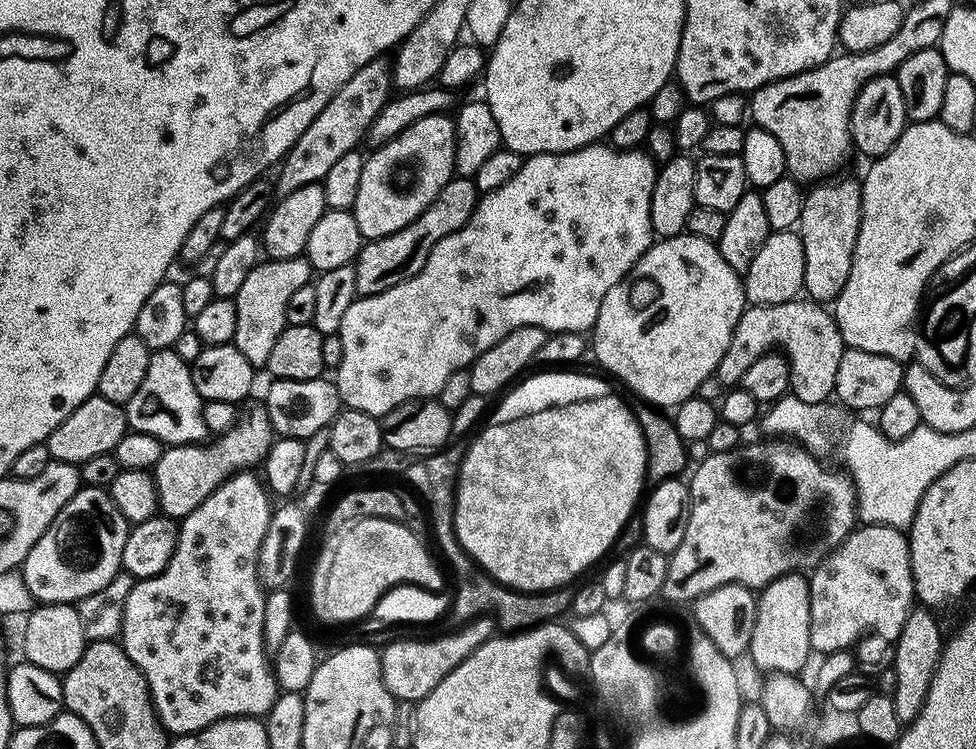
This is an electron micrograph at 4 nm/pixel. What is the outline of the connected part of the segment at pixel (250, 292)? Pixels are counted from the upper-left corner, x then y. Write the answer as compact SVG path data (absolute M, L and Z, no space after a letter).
M305 255L286 258L285 260L265 259L253 266L250 274L246 277L246 282L242 283L242 288L238 290L234 297L236 309L238 310L238 327L234 329L232 343L238 350L242 350L242 355L246 357L246 362L250 362L253 369L260 370L267 365L270 358L270 350L274 347L274 342L278 342L278 334L286 326L286 302L290 302L290 297L295 294L301 286L306 286L313 279L314 269Z

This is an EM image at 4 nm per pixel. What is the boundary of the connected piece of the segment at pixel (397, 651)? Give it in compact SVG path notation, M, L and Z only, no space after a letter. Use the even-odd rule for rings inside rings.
M477 618L457 628L460 629L449 636L436 636L433 640L396 640L382 648L382 678L386 690L390 690L397 701L419 702L426 698L426 694L430 694L430 690L434 690L434 686L438 686L438 682L450 674L450 670L454 670L471 652L493 639L498 632L495 623L487 618Z

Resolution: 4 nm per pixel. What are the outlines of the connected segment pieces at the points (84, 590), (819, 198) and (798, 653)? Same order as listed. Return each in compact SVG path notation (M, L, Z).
M81 487L74 498L70 498L70 502L58 510L46 534L34 542L34 550L26 554L22 575L33 601L40 604L76 604L95 591L102 590L121 571L122 550L126 546L129 531L130 523L119 512L118 506L108 497L105 489Z
M836 179L817 183L809 187L812 189L807 189L798 223L804 247L804 292L816 302L834 302L842 294L842 286L846 286L846 278L850 278L854 246L860 233L860 184Z
M787 572L759 589L756 602L754 634L747 655L761 668L761 673L803 673L804 663L813 655L810 646L810 580L799 572Z

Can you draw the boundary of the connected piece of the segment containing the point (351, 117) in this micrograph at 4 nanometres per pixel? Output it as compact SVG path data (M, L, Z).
M385 57L374 59L356 71L332 96L327 106L319 112L314 122L299 136L298 142L281 161L280 174L273 181L273 199L288 197L304 185L323 181L326 171L330 170L342 155L353 151L365 137L370 122L386 104L392 91L391 67Z

